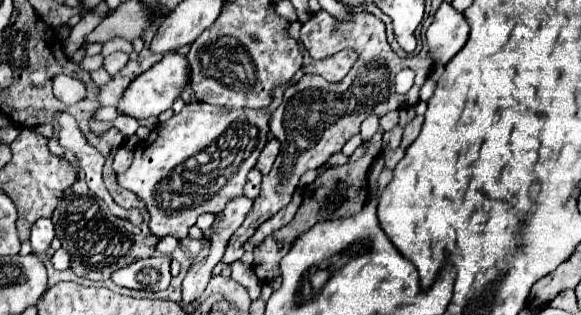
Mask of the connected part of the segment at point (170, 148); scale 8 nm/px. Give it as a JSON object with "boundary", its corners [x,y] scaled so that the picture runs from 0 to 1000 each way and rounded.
{"boundary":[[[482,273],[478,286],[472,286],[468,330],[465,330],[458,349],[375,349],[375,337],[361,337],[361,330],[351,330],[351,324],[320,330],[320,337],[313,343],[313,356],[310,356],[310,362],[299,362],[293,381],[286,381],[286,387],[272,394],[272,400],[262,413],[262,425],[258,425],[258,432],[265,432],[265,438],[248,444],[244,457],[238,457],[238,463],[234,463],[234,476],[231,476],[231,508],[227,508],[224,533],[220,533],[217,546],[203,552],[203,584],[207,584],[210,597],[217,597],[217,603],[231,610],[241,635],[248,635],[251,667],[255,667],[255,679],[258,679],[255,724],[258,724],[258,737],[262,737],[269,756],[279,756],[279,749],[299,749],[303,762],[317,762],[317,756],[324,749],[324,730],[337,711],[337,698],[341,698],[341,686],[344,686],[344,679],[355,679],[355,673],[361,673],[361,679],[375,679],[375,673],[382,673],[382,667],[386,667],[386,654],[389,654],[389,641],[396,641],[396,629],[417,622],[417,597],[420,597],[420,584],[423,584],[423,559],[427,559],[430,533],[441,521],[441,508],[444,508],[444,495],[448,495],[451,470],[458,463],[458,444],[461,444],[458,432],[461,432],[461,413],[465,413],[465,406],[461,406],[461,381],[465,381],[468,356],[482,337],[485,305],[489,305],[492,279],[496,279],[496,273]]]}

